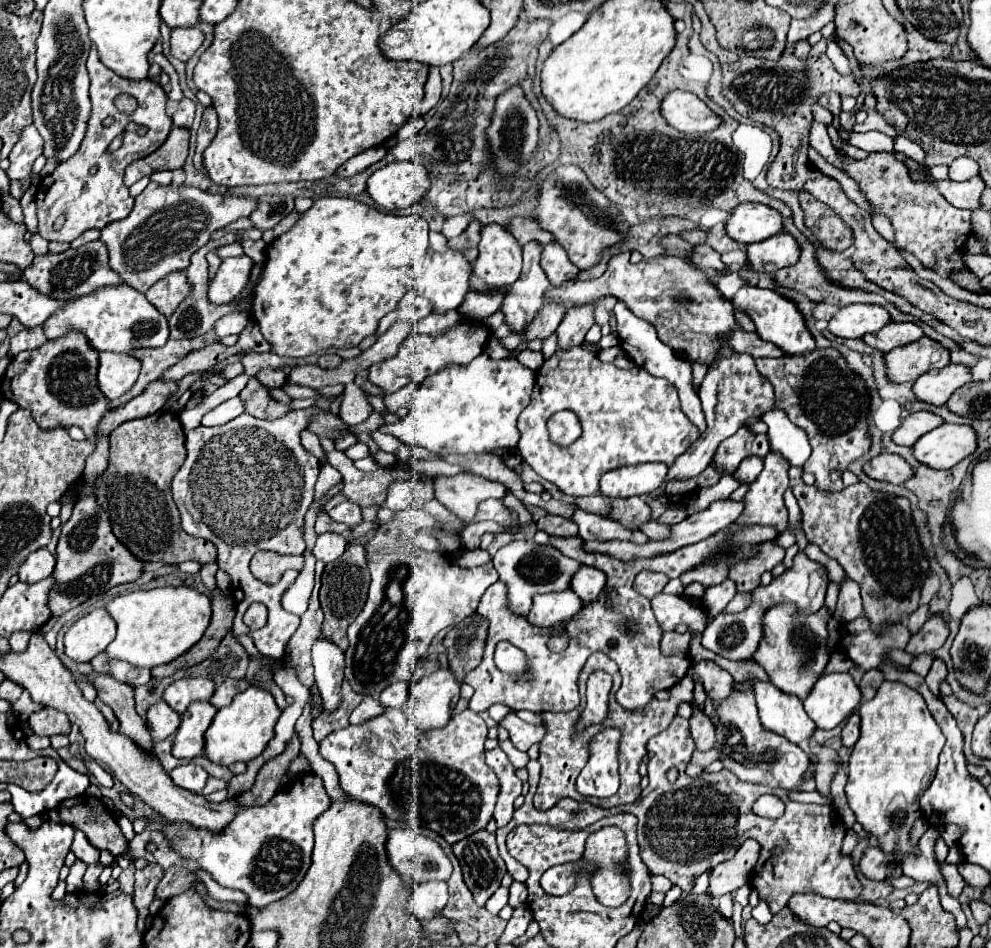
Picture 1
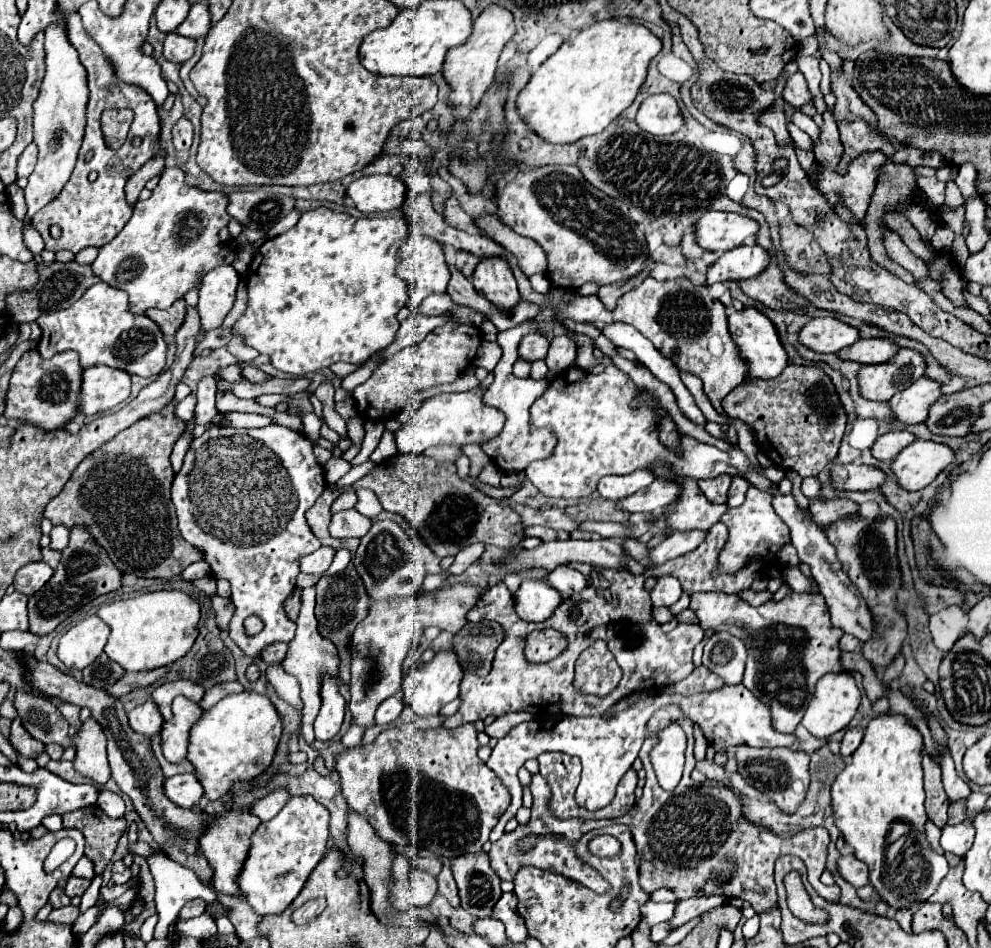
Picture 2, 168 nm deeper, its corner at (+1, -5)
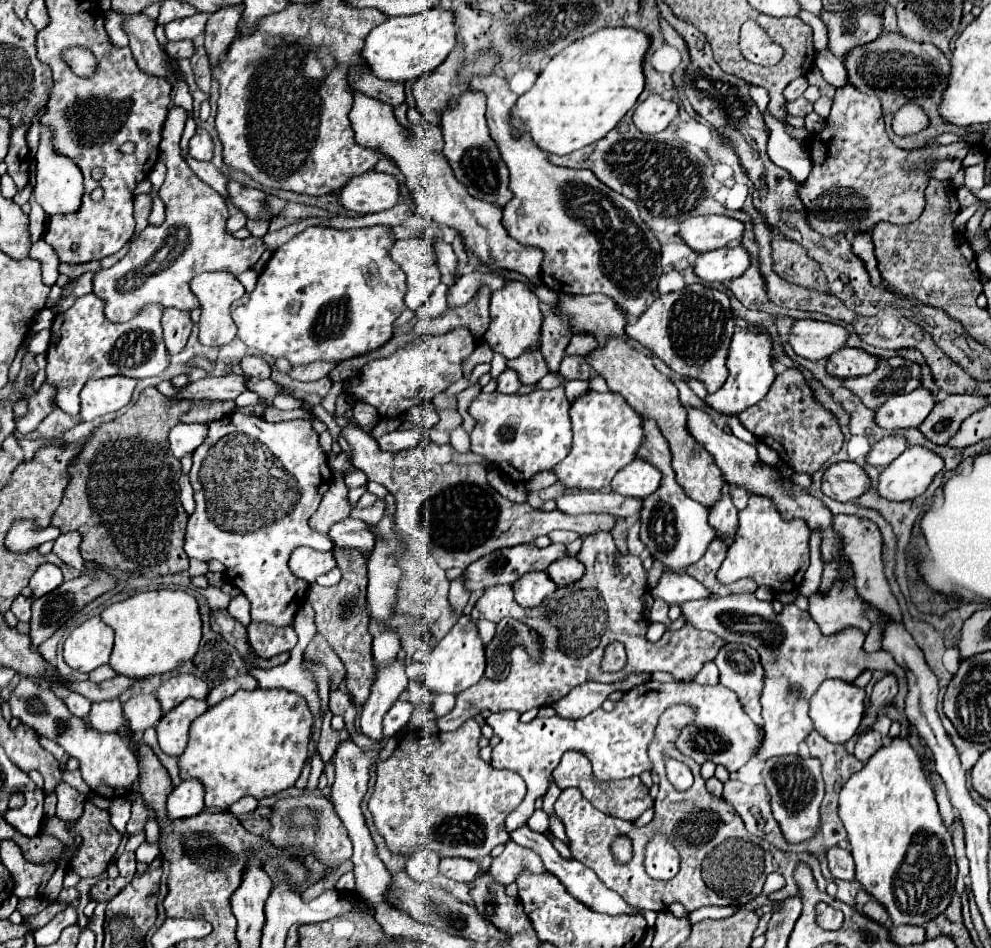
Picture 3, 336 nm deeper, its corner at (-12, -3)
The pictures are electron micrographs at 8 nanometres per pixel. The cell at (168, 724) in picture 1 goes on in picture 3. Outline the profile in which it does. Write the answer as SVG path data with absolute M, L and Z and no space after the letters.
M138 695L132 697L122 705L124 717L128 719L128 725L132 731L146 731L150 727L156 727L156 721L164 715L160 709L160 701L156 701L156 695Z

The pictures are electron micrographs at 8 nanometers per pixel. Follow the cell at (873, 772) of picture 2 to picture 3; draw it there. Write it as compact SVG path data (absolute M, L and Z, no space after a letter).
M894 737L890 745L880 747L866 765L848 779L839 793L838 815L848 831L850 851L856 861L856 879L886 907L894 925L924 925L948 907L956 881L952 835L942 825L934 789L924 775L918 753L906 737Z

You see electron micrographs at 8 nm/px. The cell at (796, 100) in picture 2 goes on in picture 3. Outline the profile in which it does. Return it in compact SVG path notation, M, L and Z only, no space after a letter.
M798 77L798 79L794 79L786 89L784 89L784 97L788 99L788 101L794 101L798 95L802 95L804 91L808 89L808 79L806 77Z

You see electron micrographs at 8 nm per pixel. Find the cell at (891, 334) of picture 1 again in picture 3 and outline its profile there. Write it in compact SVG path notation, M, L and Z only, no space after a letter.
M844 347L828 359L826 369L828 373L838 377L860 377L866 373L872 373L878 367L878 363L880 363L880 357L870 355L864 349Z

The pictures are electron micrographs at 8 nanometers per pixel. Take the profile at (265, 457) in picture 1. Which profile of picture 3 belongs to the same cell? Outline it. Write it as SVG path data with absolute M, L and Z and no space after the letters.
M230 413L212 421L204 443L194 451L194 465L190 469L190 483L194 487L196 509L188 519L184 551L190 559L212 557L226 569L226 581L236 585L252 603L252 621L266 621L276 627L290 627L302 603L306 603L308 583L300 581L288 569L288 557L300 545L314 549L332 549L332 541L308 527L310 515L322 501L320 485L322 469L332 473L326 463L326 453L320 449L318 435L312 431L308 419L268 423L262 417L248 417Z

